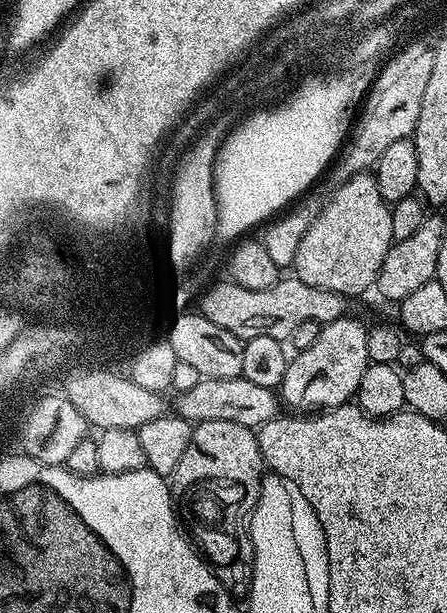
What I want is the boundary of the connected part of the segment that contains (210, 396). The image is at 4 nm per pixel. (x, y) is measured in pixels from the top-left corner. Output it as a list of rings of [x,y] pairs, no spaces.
[[[243,377],[240,379],[202,378],[195,389],[177,395],[176,414],[194,425],[209,421],[234,422],[235,425],[260,429],[268,426],[282,414],[283,407],[275,398],[274,390],[263,389],[263,385],[254,385]]]

